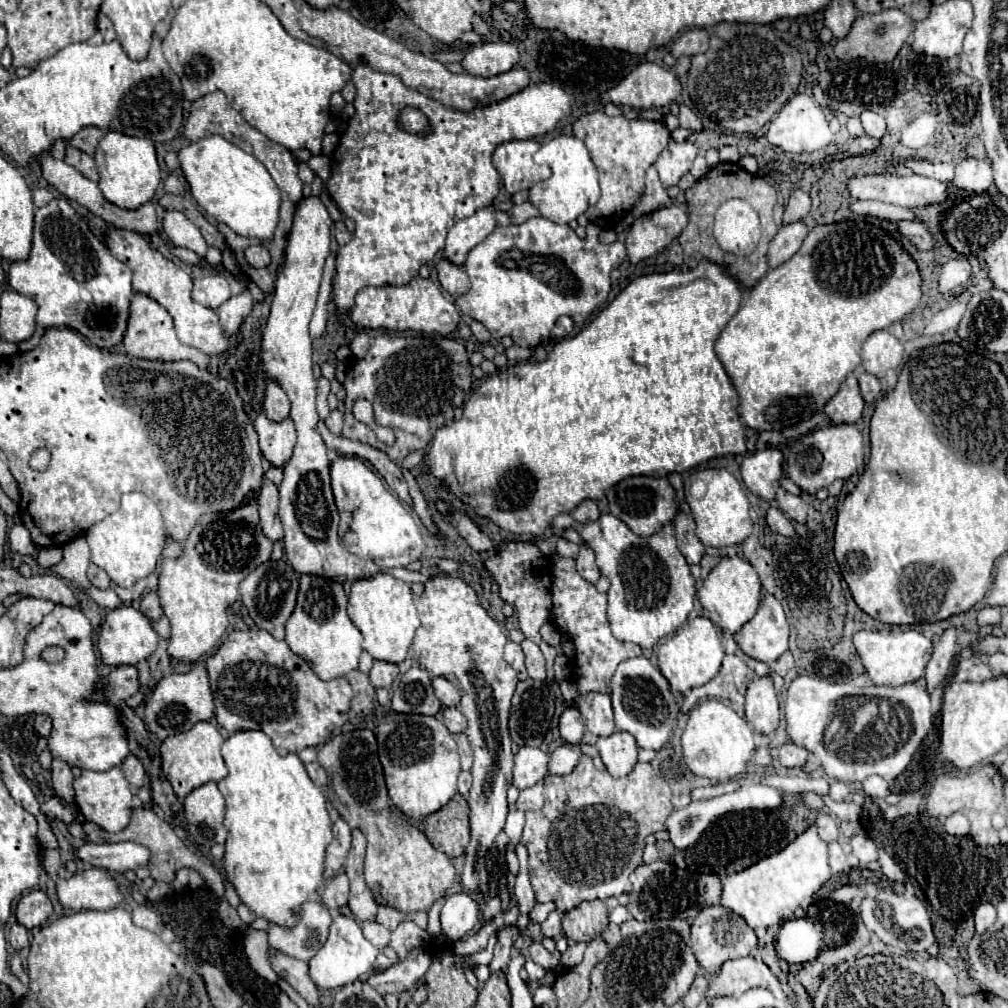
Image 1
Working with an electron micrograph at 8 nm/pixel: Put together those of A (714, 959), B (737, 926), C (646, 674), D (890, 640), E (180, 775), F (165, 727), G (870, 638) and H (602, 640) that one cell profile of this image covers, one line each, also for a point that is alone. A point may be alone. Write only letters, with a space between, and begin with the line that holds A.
A B
C
D G
E
F
H

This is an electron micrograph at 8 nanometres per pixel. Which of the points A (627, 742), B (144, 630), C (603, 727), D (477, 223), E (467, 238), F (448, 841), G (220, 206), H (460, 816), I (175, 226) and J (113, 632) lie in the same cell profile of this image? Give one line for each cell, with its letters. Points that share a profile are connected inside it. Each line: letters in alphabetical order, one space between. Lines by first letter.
A
B J
C
D E
F H
G
I

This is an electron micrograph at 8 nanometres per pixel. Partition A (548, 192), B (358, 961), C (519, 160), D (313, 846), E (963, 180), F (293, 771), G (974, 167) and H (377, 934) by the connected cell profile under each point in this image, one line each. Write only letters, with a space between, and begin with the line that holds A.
A
B
C
D F
E G
H

